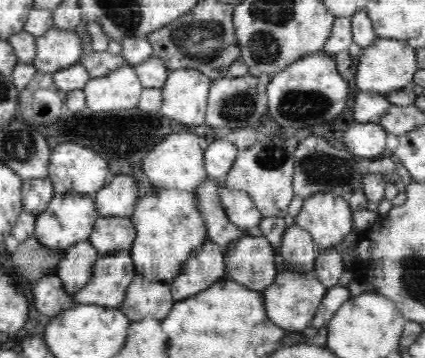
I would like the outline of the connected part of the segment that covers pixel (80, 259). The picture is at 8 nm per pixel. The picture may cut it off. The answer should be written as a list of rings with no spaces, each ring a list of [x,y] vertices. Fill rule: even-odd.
[[[89,238],[82,239],[65,249],[57,274],[66,289],[75,295],[77,291],[84,288],[92,280],[94,264],[100,257],[100,251]]]

